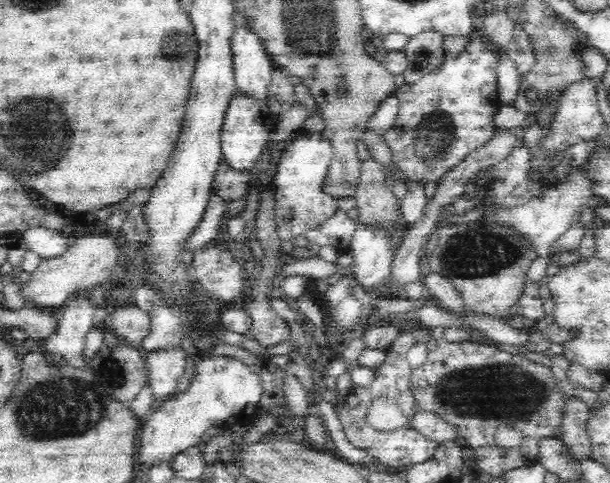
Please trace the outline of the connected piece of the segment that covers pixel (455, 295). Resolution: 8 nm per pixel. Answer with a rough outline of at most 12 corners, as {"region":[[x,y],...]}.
{"region":[[432,271],[424,283],[436,304],[465,312],[456,285]]}

